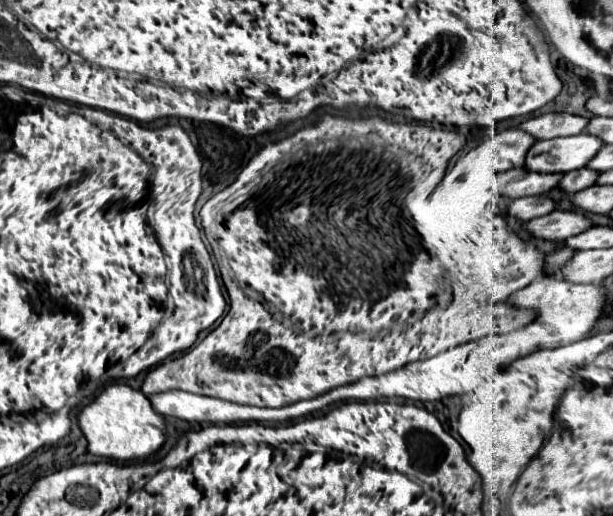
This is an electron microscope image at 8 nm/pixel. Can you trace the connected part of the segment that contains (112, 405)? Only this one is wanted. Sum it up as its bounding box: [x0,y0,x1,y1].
[79,384,167,462]

